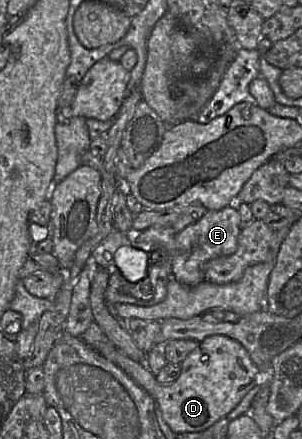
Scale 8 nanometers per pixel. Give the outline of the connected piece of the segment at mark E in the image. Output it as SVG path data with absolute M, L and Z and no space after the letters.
M232 203L221 210L207 210L201 219L177 233L171 259L172 277L188 286L195 286L205 281L204 267L208 261L232 255L237 250L241 231L239 222L238 209L235 203Z

